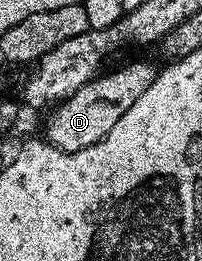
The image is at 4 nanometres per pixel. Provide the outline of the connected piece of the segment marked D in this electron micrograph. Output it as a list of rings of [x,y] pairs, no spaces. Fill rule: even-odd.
[[[133,61],[112,73],[104,72],[85,83],[72,97],[59,102],[50,110],[51,118],[47,121],[45,140],[48,145],[57,147],[66,153],[83,151],[85,147],[93,147],[93,143],[101,143],[105,135],[137,103],[138,99],[149,91],[150,84],[156,79],[156,66],[147,61]]]

